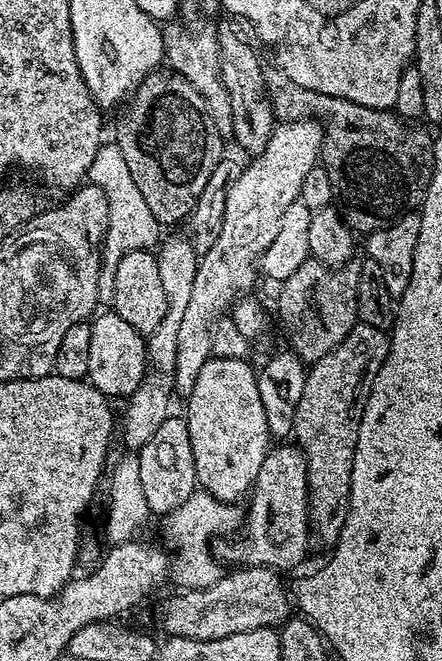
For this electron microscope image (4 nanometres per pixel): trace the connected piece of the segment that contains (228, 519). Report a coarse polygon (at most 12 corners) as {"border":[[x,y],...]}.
{"border":[[197,490],[163,517],[170,580],[209,587],[222,569],[212,536],[243,525],[239,503]]}

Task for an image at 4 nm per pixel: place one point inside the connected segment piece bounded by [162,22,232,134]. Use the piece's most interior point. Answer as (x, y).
(195, 56)

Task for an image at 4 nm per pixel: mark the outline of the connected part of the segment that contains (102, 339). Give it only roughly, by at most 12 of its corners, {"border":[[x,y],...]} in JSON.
{"border":[[115,311],[91,321],[86,378],[109,399],[132,395],[147,343]]}

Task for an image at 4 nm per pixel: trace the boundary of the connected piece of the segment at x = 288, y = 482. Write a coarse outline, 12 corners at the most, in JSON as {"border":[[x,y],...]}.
{"border":[[269,451],[254,485],[268,515],[263,565],[294,567],[310,541],[308,460]]}

